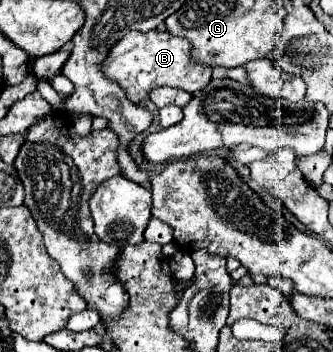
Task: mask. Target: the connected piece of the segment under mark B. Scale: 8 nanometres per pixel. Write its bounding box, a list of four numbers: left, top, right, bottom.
[102,30,212,104]

